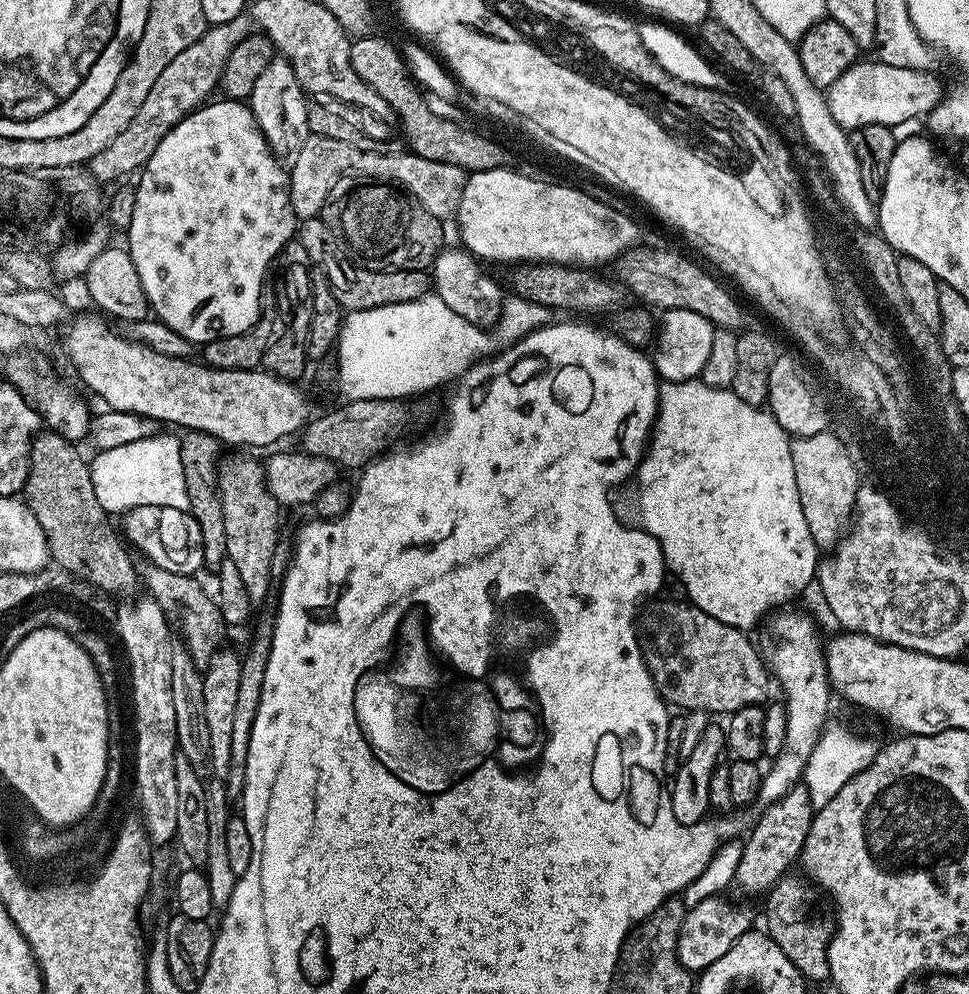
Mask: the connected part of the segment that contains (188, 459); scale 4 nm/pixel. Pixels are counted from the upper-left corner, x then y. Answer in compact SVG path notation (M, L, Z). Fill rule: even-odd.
M185 431L179 437L181 444L182 466L185 467L186 490L190 498L190 511L202 530L204 563L212 570L218 570L227 557L225 515L220 501L219 478L222 455L222 441L205 432Z

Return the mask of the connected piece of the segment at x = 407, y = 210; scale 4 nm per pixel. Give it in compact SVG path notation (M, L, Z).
M356 174L342 175L329 188L329 196L324 202L322 219L330 230L336 233L347 255L362 268L370 270L418 270L431 269L435 258L445 247L445 225L434 214L430 214L405 190L392 182L381 182L376 178L361 178Z

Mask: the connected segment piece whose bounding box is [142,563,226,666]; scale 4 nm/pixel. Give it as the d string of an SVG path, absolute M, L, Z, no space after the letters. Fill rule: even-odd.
M149 563L148 569L143 569L142 584L153 600L157 600L162 606L165 616L172 618L176 615L176 620L180 623L180 632L184 635L183 646L193 663L197 666L207 665L214 653L221 651L224 640L226 625L220 605L211 595L200 589L199 579L196 576L183 576L182 574L170 574L170 570L162 570L157 564Z

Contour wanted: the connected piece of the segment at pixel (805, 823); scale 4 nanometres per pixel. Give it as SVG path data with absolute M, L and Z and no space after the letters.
M803 786L791 788L778 803L767 805L763 811L751 825L738 858L734 884L744 892L767 893L779 880L789 875L791 868L788 867L799 861L800 851L804 848L808 831L812 828L812 799L808 789Z

